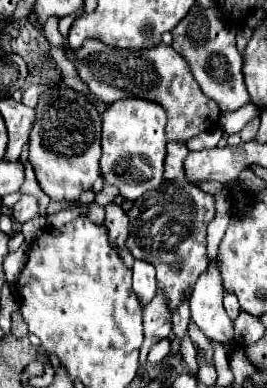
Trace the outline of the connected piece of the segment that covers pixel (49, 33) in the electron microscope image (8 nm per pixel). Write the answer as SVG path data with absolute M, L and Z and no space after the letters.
M48 18L48 22L44 22L44 36L52 46L66 44L66 40L58 32L58 18Z

